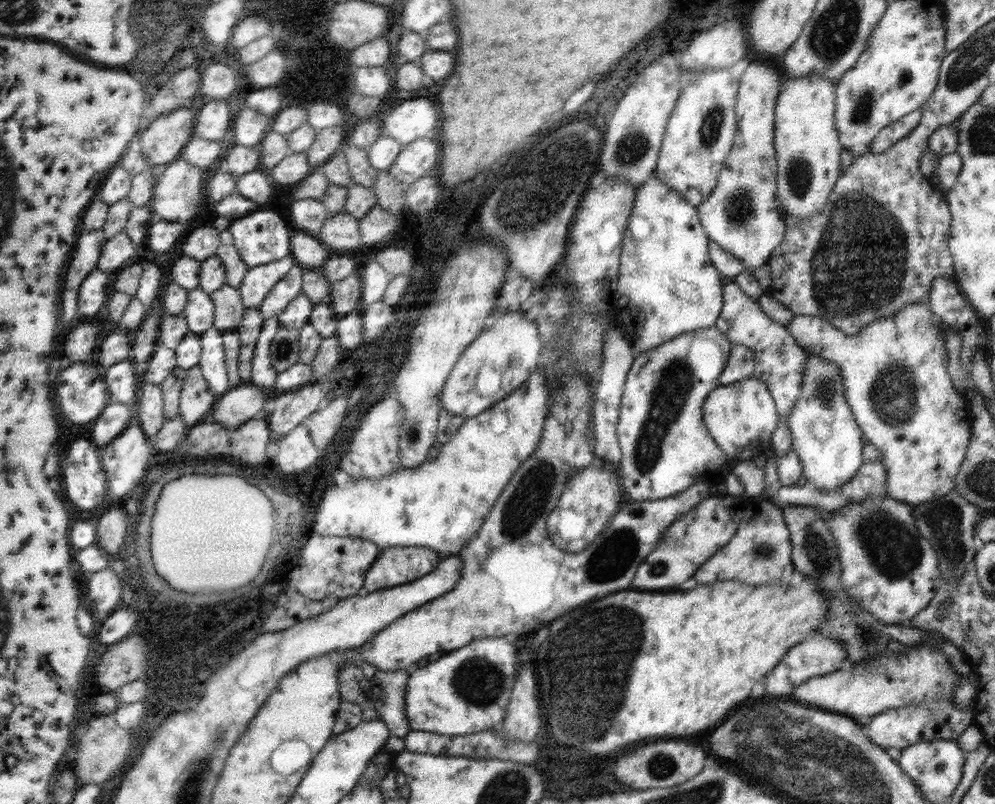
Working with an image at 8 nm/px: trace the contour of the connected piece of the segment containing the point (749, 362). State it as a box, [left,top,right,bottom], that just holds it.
[717,344,755,385]

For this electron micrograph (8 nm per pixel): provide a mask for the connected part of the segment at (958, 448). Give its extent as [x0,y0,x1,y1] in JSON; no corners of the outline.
[786,302,974,505]

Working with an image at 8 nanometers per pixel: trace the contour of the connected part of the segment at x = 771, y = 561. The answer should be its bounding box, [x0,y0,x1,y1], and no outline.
[693,496,792,585]

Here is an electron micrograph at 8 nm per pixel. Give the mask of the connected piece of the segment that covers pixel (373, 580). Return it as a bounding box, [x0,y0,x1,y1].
[362,547,440,593]

